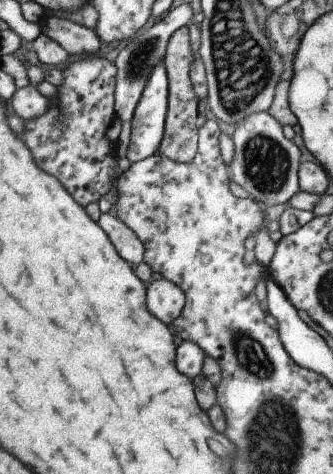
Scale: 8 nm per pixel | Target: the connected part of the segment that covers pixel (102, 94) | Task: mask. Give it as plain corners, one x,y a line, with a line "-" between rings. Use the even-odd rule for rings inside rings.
97,55
69,63
62,71
63,82
57,94
47,98
47,111
35,119
24,121
25,143
35,155
35,163
55,177
77,205
87,207
111,194
111,183
119,175
117,147
107,138
114,115
115,75
113,62

